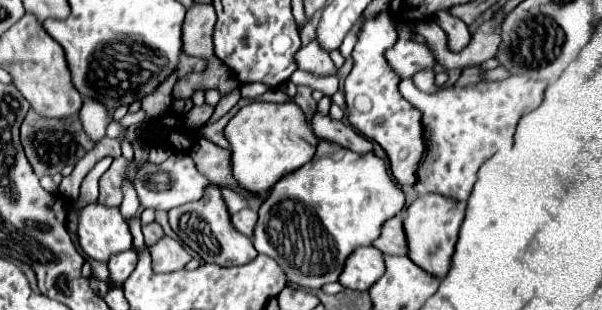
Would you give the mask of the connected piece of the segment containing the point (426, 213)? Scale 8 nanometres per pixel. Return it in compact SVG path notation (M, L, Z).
M420 195L404 213L404 235L408 241L408 257L428 275L442 279L450 269L450 257L458 239L458 229L464 217L464 205L440 195Z

